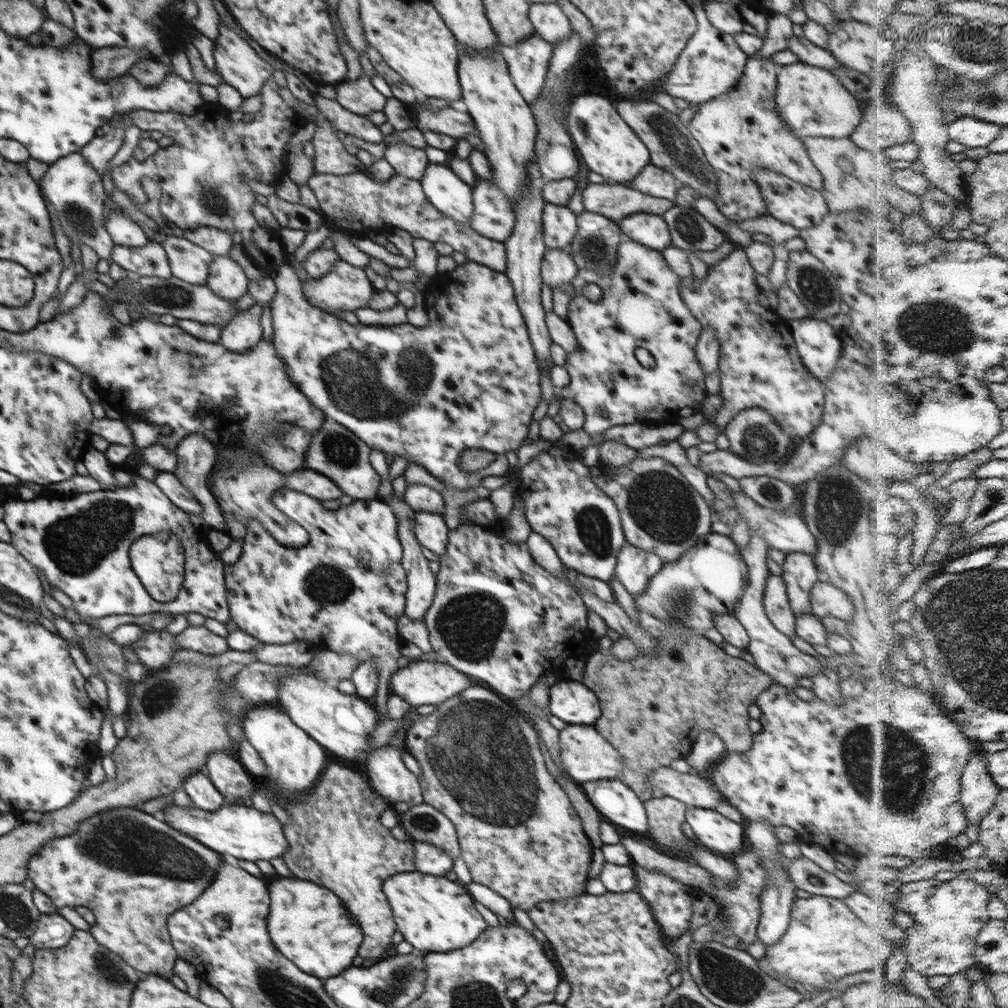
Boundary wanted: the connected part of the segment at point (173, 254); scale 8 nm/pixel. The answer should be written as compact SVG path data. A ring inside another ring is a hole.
M170 235L161 242L167 252L171 273L190 284L207 284L210 265L216 257L184 237Z

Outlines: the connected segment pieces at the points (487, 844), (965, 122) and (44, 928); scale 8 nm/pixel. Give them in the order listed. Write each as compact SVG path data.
M479 684L478 686L471 685L455 697L437 705L437 709L431 714L419 715L416 722L407 728L404 738L404 750L410 752L421 766L422 774L418 779L423 803L445 814L454 823L459 847L462 848L461 856L464 858L474 882L484 884L484 886L492 888L494 892L498 892L502 898L506 898L510 902L512 909L520 908L520 910L525 911L536 906L538 902L566 900L586 892L586 882L589 879L589 868L593 855L592 843L590 843L590 839L584 833L580 817L572 807L568 795L562 790L562 787L560 787L554 777L548 774L534 728L526 722L526 715L512 701Z
M960 118L950 125L951 140L969 148L986 148L1003 133L1004 126L980 118Z
M58 912L41 914L37 919L37 927L30 936L29 944L37 949L59 949L68 944L75 928Z

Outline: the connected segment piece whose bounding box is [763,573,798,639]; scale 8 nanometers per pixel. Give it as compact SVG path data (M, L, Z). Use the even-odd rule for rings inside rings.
M770 573L766 580L763 607L770 622L782 634L791 639L797 636L795 624L798 615L790 607L783 577Z

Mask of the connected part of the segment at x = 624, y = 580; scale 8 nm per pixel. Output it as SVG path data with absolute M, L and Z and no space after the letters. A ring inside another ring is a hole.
M626 544L618 554L615 575L630 595L638 596L663 566L660 556Z

